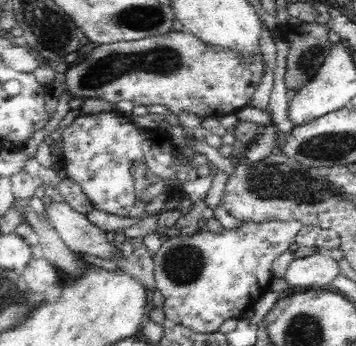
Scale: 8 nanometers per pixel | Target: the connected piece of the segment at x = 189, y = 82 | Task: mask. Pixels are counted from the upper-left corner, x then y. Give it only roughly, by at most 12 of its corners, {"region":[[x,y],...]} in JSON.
{"region":[[183,31],[97,45],[66,92],[199,117],[249,105],[260,50]]}

